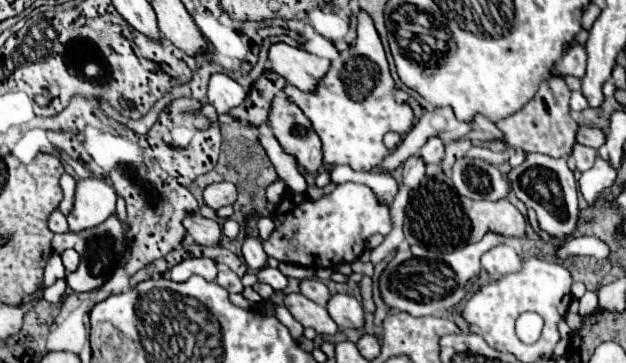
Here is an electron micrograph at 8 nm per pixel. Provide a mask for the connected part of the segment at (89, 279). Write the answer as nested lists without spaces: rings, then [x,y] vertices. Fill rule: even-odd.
[[[110,216],[104,224],[92,228],[92,230],[84,230],[78,234],[74,234],[74,232],[54,234],[52,246],[74,248],[82,258],[78,270],[72,274],[66,274],[66,278],[64,278],[66,284],[74,292],[92,292],[92,290],[100,288],[104,284],[104,280],[110,278],[118,266],[124,266],[124,262],[128,258],[128,248],[124,246],[124,226],[118,222],[116,216]]]

